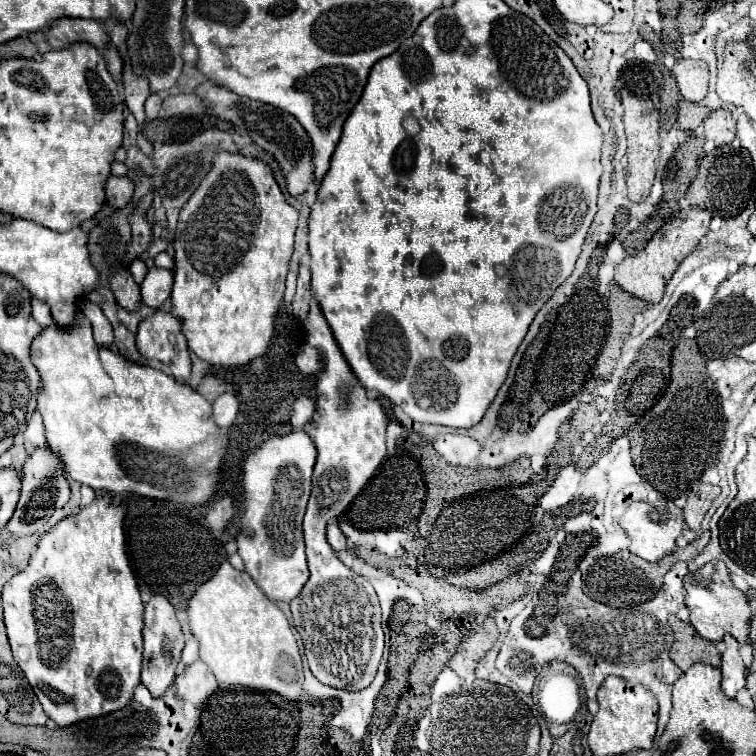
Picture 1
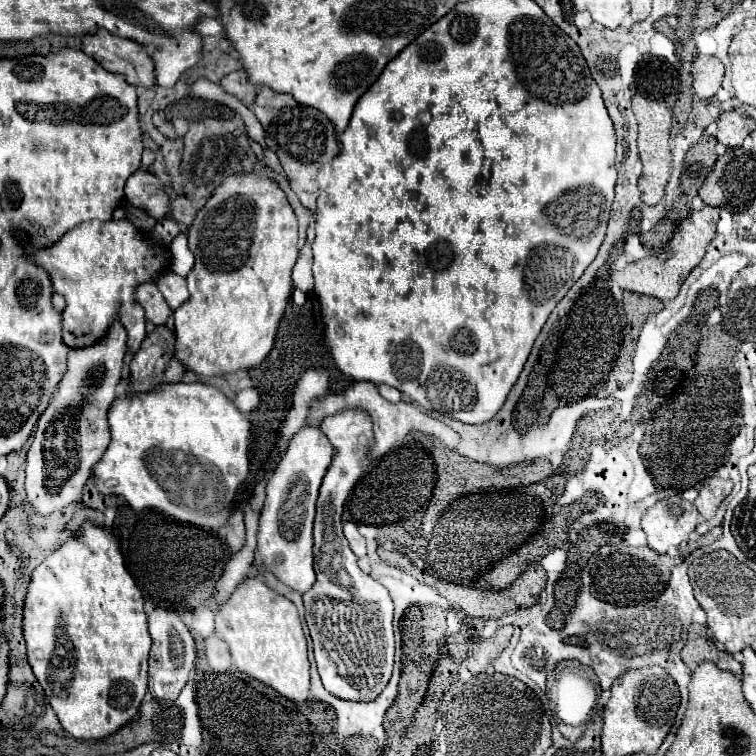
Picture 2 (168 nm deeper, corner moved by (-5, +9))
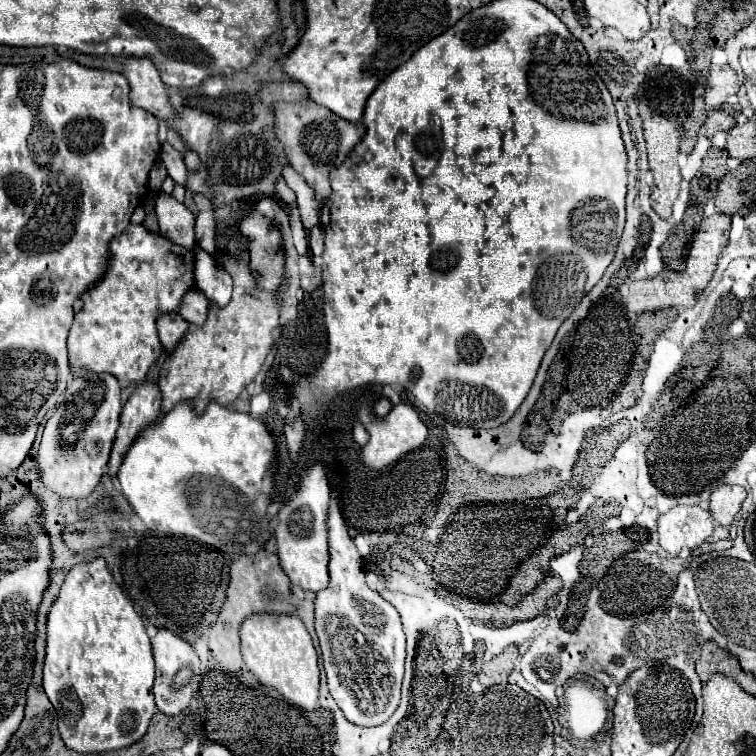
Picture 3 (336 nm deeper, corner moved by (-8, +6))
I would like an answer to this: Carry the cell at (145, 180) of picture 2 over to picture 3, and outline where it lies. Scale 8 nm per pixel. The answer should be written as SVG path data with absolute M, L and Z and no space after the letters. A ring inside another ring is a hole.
M161 192L155 200L155 212L165 238L185 248L195 246L195 214L185 204Z

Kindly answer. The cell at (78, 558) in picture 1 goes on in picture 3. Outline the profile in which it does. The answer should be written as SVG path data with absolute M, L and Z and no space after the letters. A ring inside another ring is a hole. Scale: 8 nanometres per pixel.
M97 558L89 564L73 566L49 612L47 656L43 668L43 688L57 710L59 734L65 746L77 754L101 754L127 748L141 740L157 712L152 694L154 679L155 663L143 618L133 610L133 604L109 574L105 560Z

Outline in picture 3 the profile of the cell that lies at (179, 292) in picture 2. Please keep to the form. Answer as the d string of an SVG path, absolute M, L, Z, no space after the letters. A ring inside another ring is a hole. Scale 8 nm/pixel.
M191 290L189 294L185 294L185 306L181 306L179 314L187 322L193 322L195 326L203 326L207 320L207 310L209 310L209 302L203 296L203 292Z

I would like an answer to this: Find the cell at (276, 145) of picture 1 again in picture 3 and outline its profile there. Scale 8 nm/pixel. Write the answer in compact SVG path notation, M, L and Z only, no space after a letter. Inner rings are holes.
M297 82L283 84L265 84L259 92L259 98L275 108L277 114L277 134L281 134L281 142L285 142L285 152L289 154L291 166L305 178L305 182L315 190L315 198L323 204L331 194L329 170L339 166L353 146L365 136L363 122L347 122L327 110L325 106L315 104L307 96L307 88Z

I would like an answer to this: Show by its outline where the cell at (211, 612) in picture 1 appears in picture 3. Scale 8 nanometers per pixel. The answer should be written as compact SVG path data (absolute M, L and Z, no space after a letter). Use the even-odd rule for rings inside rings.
M255 614L241 626L241 652L247 670L269 688L275 688L291 704L315 710L319 704L319 666L311 636L297 616Z

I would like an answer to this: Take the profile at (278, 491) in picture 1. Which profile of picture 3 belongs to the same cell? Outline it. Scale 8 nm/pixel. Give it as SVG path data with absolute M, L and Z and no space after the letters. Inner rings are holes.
M313 464L301 476L301 486L287 500L287 506L279 512L279 522L275 526L277 554L281 560L281 568L291 578L291 582L301 586L303 590L319 592L329 584L327 514L329 514L327 474L325 474L325 468L321 464Z

